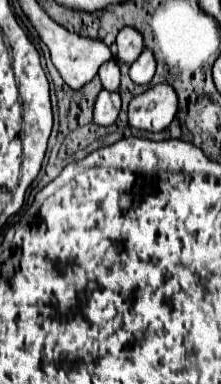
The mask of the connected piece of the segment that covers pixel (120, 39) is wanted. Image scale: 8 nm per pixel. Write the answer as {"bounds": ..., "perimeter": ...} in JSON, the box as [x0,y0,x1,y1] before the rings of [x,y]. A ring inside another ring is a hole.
{"bounds":[115,26,143,64],"perimeter":[[[125,26],[119,34],[117,34],[117,58],[115,62],[123,62],[123,64],[133,64],[139,54],[143,52],[143,36],[135,30]]]}

